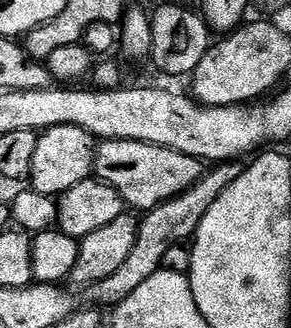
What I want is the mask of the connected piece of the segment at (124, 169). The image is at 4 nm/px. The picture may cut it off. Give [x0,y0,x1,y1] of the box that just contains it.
[94,141,204,212]

